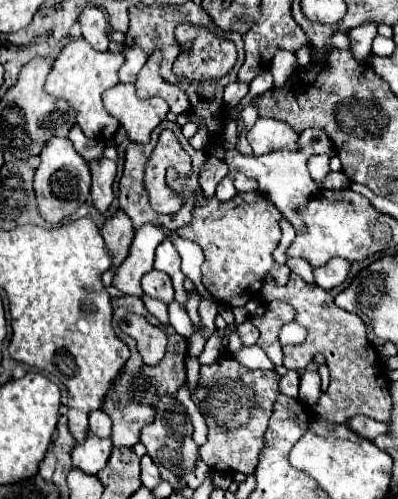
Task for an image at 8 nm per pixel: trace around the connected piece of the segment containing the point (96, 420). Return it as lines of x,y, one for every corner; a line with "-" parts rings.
95,409
93,413
89,413
89,429
97,437
109,437
111,435
111,419
101,409

